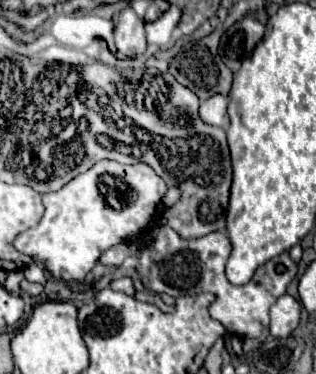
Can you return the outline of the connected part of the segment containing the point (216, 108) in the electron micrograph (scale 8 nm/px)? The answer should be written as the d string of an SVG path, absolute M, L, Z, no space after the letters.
M214 94L212 98L208 98L200 104L200 118L206 124L228 128L230 120L228 120L228 114L226 114L226 106L228 106L228 96Z

